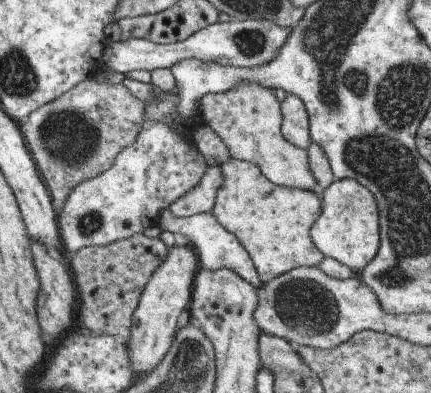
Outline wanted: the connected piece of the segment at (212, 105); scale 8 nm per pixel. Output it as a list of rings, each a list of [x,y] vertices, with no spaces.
[[[245,83],[227,92],[205,95],[200,106],[203,121],[223,140],[231,158],[258,164],[275,184],[320,191],[304,149],[286,141],[280,132],[283,116],[275,90],[259,83]]]

